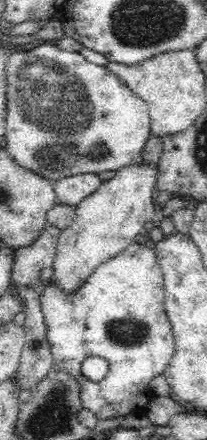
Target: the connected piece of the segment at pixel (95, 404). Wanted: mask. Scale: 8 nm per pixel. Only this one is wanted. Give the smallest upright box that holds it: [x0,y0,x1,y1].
[40,242,175,420]

